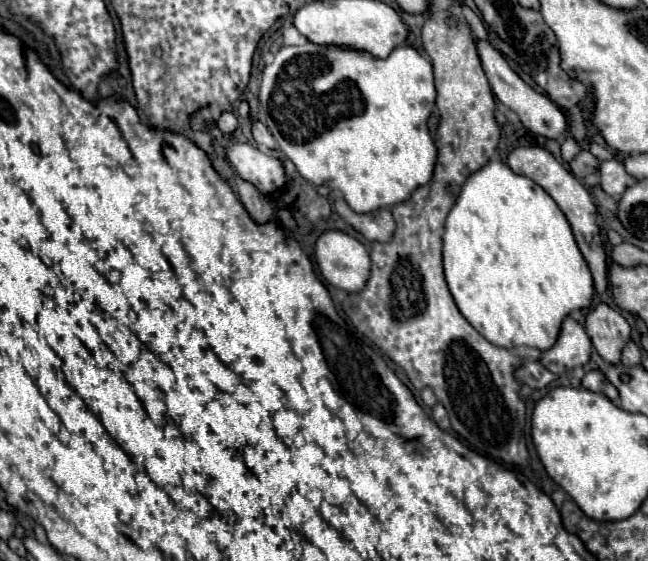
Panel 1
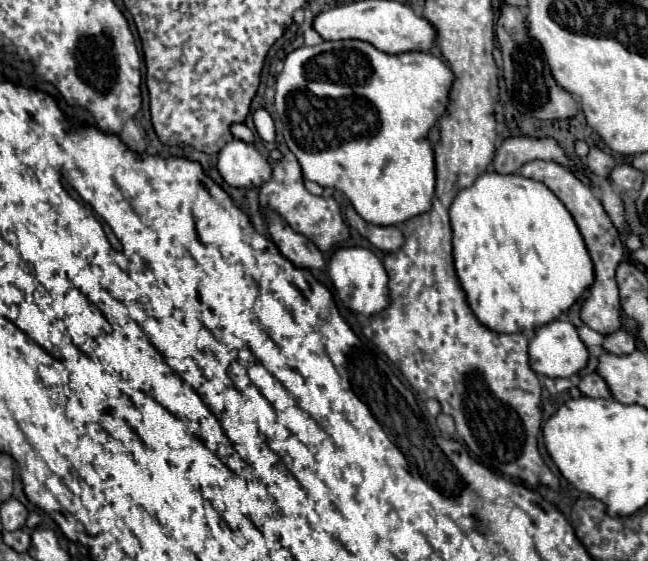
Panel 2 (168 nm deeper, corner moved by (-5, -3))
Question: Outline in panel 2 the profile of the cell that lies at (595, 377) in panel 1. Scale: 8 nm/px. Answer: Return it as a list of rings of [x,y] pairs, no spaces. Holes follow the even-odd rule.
[[[596,372],[582,376],[582,380],[580,380],[580,384],[578,384],[578,390],[580,390],[584,396],[610,398],[610,390],[608,390],[606,382],[604,382]]]

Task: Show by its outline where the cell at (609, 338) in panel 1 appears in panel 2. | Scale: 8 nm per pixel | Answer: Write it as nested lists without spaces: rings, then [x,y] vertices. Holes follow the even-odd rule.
[[[532,160],[520,168],[520,174],[526,178],[544,182],[562,200],[562,204],[568,208],[568,212],[576,220],[578,230],[586,242],[586,248],[594,262],[594,282],[588,288],[588,298],[584,298],[584,302],[582,302],[582,310],[580,310],[582,322],[600,334],[610,334],[610,332],[618,330],[620,328],[620,300],[618,300],[618,284],[616,284],[614,274],[616,274],[618,264],[624,258],[624,244],[622,244],[620,234],[614,228],[612,220],[608,218],[602,202],[570,170],[566,170],[564,166],[560,166],[556,162]]]

